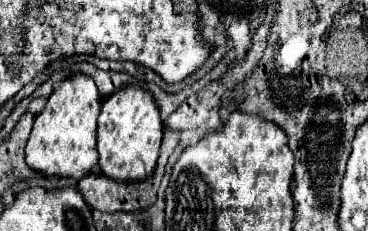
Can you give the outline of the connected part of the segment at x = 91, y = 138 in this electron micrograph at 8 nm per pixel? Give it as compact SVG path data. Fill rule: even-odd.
M73 75L65 79L47 99L45 109L35 117L31 137L25 149L25 161L31 169L57 175L57 177L73 177L81 179L85 173L93 169L97 163L97 117L101 107L101 95L97 91L95 81L85 75Z

